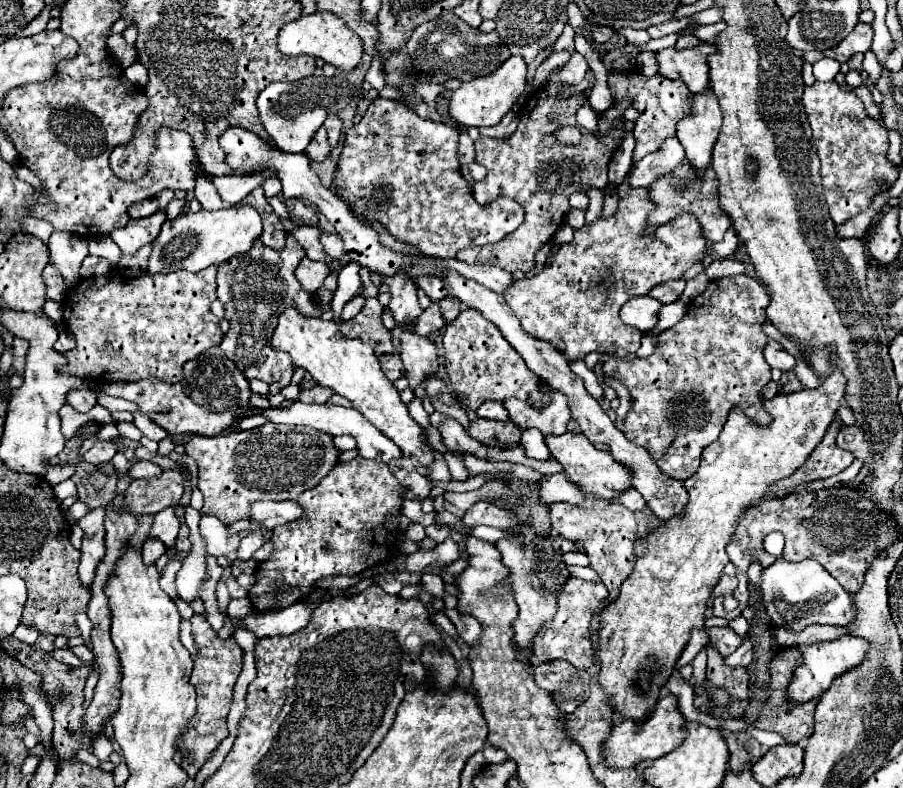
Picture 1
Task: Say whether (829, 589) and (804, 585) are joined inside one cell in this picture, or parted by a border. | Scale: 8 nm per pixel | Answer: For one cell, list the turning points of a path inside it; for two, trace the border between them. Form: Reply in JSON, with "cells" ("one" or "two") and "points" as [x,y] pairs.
{"cells":"one","points":[[829,584]]}

